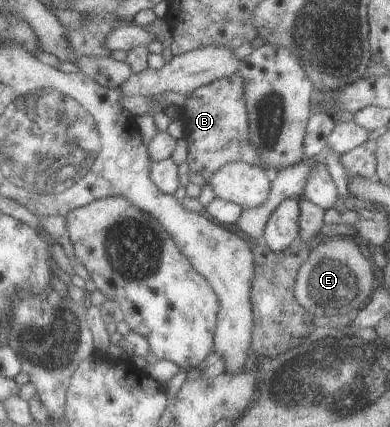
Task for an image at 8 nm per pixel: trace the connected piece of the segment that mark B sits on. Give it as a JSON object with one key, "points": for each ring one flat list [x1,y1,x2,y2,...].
{"points":[[232,73,224,78,214,79,208,84,186,92,180,120,183,126,184,142,187,144,185,162,189,172,200,174,207,181,223,164,242,161,260,165,257,150,249,143,247,110,241,78]]}

